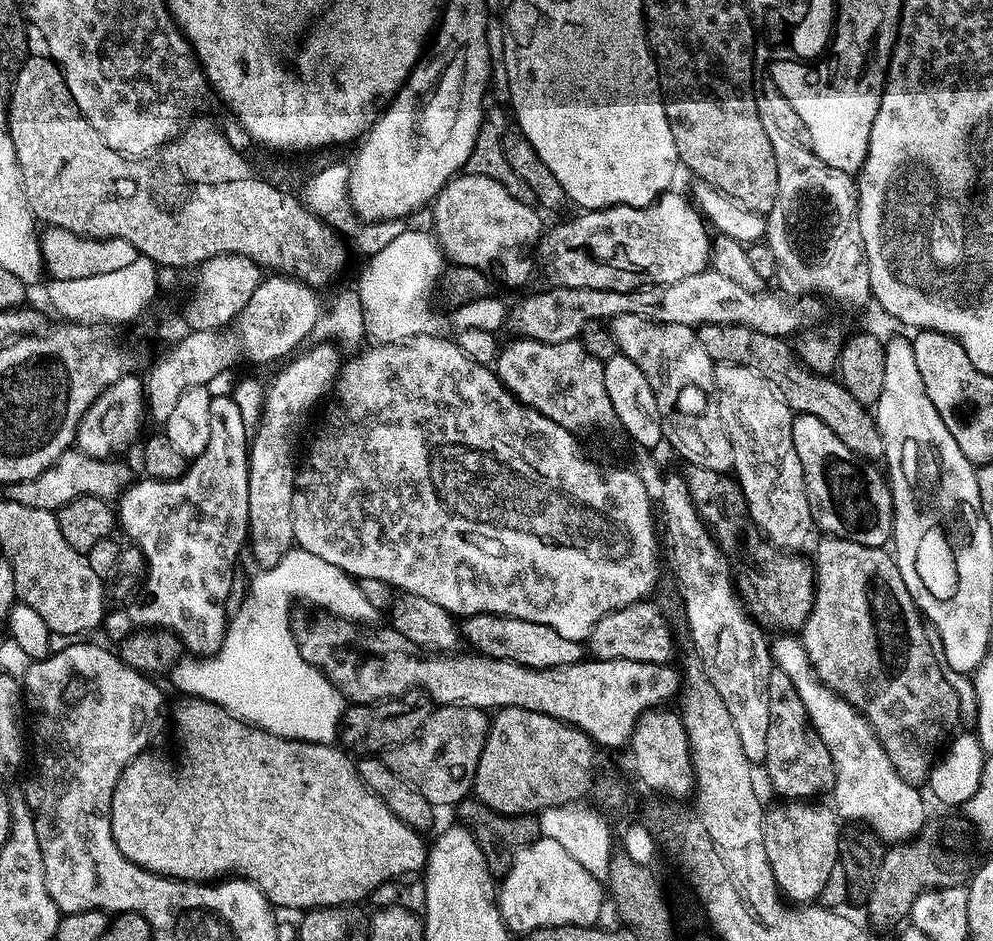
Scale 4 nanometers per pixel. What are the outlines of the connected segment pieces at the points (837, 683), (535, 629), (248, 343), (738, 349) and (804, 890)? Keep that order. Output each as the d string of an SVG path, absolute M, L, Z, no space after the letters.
M824 538L816 548L814 565L815 600L802 629L809 669L831 692L847 700L869 724L878 726L883 748L890 744L890 738L894 740L894 732L904 732L904 756L908 758L910 754L910 758L918 760L918 752L914 756L914 750L920 748L922 760L922 742L928 748L938 736L947 741L953 735L952 727L961 723L959 700L951 688L951 679L944 677L945 669L937 653L936 656L932 653L932 644L924 633L926 624L922 613L906 590L895 559L884 548Z
M477 612L461 621L460 631L467 642L469 640L475 647L473 649L481 655L496 657L499 660L512 660L527 668L557 668L560 665L576 664L584 656L584 648L579 641L564 638L552 627L525 619Z
M283 274L265 277L238 317L236 327L238 326L238 348L241 355L256 364L272 362L284 357L293 348L296 337L311 335L313 324L322 311L315 292L317 291L311 285L296 277Z
M736 324L702 325L698 328L698 335L713 362L752 369L779 392L793 413L814 414L814 418L822 418L822 422L826 422L826 426L830 426L830 430L834 430L834 434L838 434L838 438L842 438L842 442L846 442L846 446L863 460L884 460L884 443L875 415L860 404L839 379L817 375L798 362L797 355L791 347L788 349L785 339Z
M783 801L782 805L765 813L764 845L767 860L770 862L775 882L781 893L794 904L810 904L819 899L821 890L825 888L830 870L839 861L839 842L842 839L840 820L833 807L820 806L818 802Z

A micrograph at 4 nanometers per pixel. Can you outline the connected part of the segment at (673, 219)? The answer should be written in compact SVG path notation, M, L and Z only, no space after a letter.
M669 190L664 192L655 203L648 204L644 208L618 204L614 207L589 209L588 211L576 214L580 216L576 216L554 227L549 233L547 231L537 243L536 250L538 250L543 260L546 261L553 276L560 279L557 281L560 281L561 285L566 288L612 289L619 292L630 292L636 288L648 287L650 285L673 284L674 282L678 282L678 280L682 280L682 278L698 274L706 270L711 263L712 238L706 234L708 226L698 208L689 200L687 195L684 197L676 191Z

